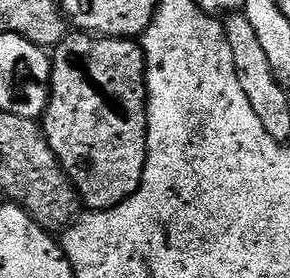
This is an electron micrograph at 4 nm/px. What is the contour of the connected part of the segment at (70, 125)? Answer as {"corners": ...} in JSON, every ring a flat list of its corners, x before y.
{"corners":[[69,33,65,40,57,47,52,48,51,62,53,68,49,74,49,104,46,105,43,116,43,130,45,138,48,139,55,157,63,165,63,169,69,175,73,188,77,190,80,202,86,203,89,211,106,211,112,207,118,207,127,197,131,197,139,189,143,181,143,169,147,161,147,105,149,94,145,88,145,55,141,52,140,42,132,38,110,39,100,35,88,33]]}

